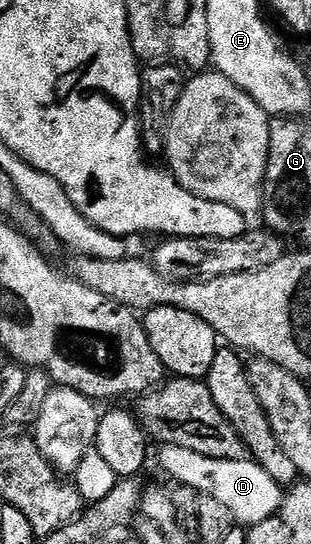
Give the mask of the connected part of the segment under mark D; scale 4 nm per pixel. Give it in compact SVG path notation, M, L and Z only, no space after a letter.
M167 443L159 447L160 465L173 477L176 485L194 487L197 493L226 503L226 507L230 507L230 512L235 515L241 526L251 527L262 523L280 510L285 490L277 481L270 479L266 471L262 471L257 461L210 459L210 455L198 455L198 451L193 449Z

